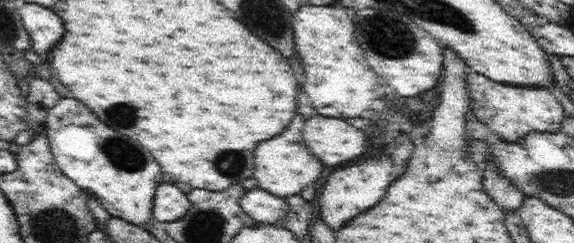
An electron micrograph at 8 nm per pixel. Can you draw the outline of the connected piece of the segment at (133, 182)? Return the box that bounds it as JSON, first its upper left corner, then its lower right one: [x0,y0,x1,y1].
[44,97,163,226]

